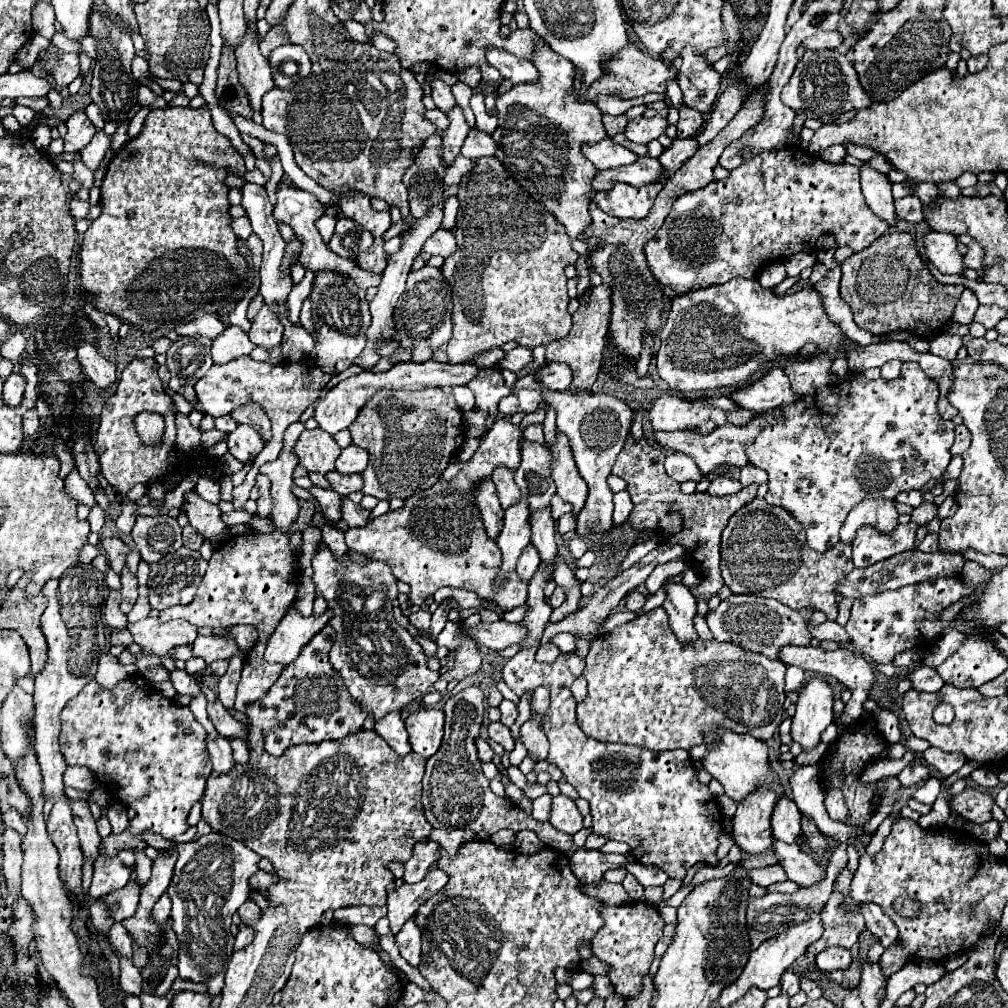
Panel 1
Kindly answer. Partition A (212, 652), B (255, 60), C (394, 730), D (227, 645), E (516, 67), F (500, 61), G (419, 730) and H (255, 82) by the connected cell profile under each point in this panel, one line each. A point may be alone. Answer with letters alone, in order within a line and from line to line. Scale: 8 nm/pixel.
A D
B H
C
E F
G

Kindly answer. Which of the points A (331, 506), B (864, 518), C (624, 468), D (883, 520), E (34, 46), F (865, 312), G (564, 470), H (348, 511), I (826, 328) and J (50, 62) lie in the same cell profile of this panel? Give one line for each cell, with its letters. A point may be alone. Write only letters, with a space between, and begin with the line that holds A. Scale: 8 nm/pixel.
A
B D
C
E
F
G
H
I
J

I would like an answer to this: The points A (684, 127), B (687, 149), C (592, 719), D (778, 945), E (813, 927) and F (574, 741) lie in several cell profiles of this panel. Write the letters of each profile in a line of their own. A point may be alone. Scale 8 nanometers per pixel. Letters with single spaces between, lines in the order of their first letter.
A
B
C
D E
F

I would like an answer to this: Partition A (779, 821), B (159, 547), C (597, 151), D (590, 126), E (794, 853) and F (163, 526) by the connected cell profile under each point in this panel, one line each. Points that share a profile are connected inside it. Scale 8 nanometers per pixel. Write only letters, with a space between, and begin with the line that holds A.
A
B F
C
D
E

